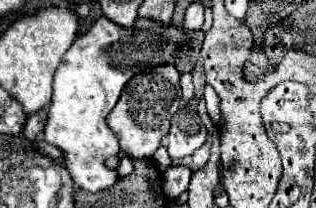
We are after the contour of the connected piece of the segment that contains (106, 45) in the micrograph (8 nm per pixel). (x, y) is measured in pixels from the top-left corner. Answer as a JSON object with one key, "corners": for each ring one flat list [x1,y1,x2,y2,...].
{"corners":[[106,16,98,18,94,26,70,46,54,76,54,96,44,138,64,150,66,170,72,174,78,188,98,192,112,186,118,178,118,174,104,164,110,154,120,154,118,138,106,124,106,116,116,106,126,82,134,74,154,66,188,62,190,50,192,42,186,30,174,24,136,18,134,26,124,28,110,22]]}

